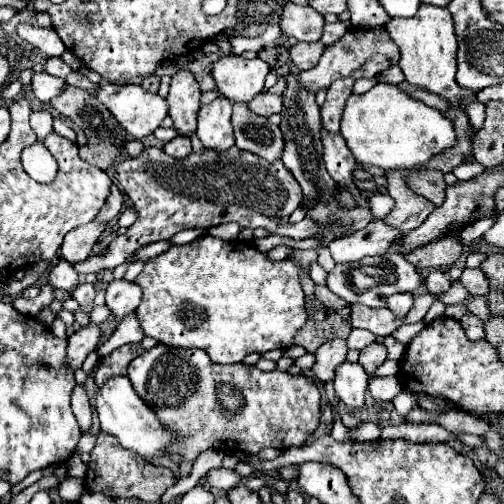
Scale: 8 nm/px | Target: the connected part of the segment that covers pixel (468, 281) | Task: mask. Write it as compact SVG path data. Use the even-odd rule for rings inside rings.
M464 268L462 276L460 276L460 282L470 294L476 294L476 296L486 296L488 294L488 278L484 276L484 272L480 268L476 268L476 270Z

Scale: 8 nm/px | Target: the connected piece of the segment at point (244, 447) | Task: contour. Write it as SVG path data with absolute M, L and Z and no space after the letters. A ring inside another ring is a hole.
M156 344L146 350L142 356L134 358L128 366L128 378L136 394L160 416L160 422L174 432L176 440L170 448L182 456L180 474L188 476L194 460L204 450L222 450L222 452L248 452L258 454L262 448L300 448L312 440L314 430L320 420L320 392L312 378L298 374L292 376L282 370L262 372L252 364L222 366L214 364L204 350L192 348L172 348Z

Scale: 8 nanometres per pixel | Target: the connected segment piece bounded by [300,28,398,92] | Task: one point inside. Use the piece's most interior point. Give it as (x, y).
(359, 53)

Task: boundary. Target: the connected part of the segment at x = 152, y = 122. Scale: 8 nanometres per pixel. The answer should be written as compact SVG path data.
M100 84L96 98L136 140L150 136L168 116L168 102L136 84Z

